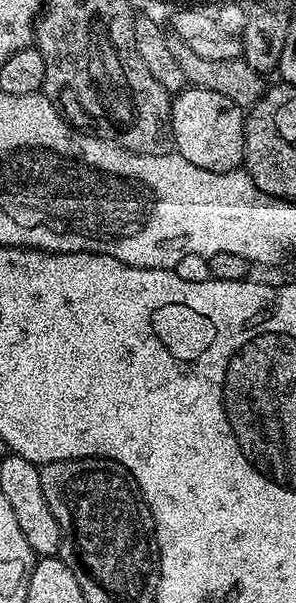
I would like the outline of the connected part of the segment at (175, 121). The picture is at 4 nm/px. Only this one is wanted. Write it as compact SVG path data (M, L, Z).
M186 86L172 97L169 109L169 127L175 150L191 166L203 166L212 172L230 172L241 168L245 159L245 116L243 110L231 98L215 94L215 90L203 90Z

